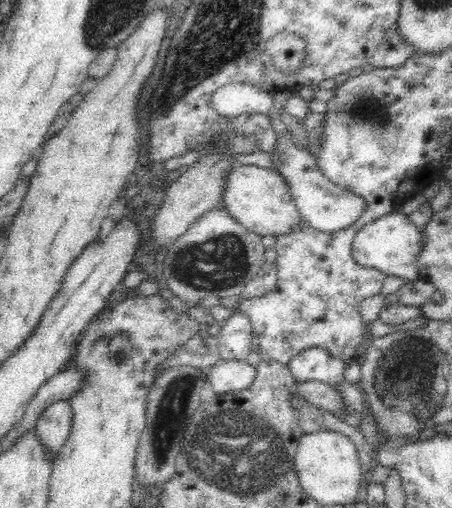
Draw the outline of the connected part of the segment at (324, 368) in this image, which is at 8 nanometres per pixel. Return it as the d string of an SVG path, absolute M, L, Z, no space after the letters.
M308 347L294 354L286 365L296 381L316 379L335 388L344 379L344 361L332 356L324 347Z

